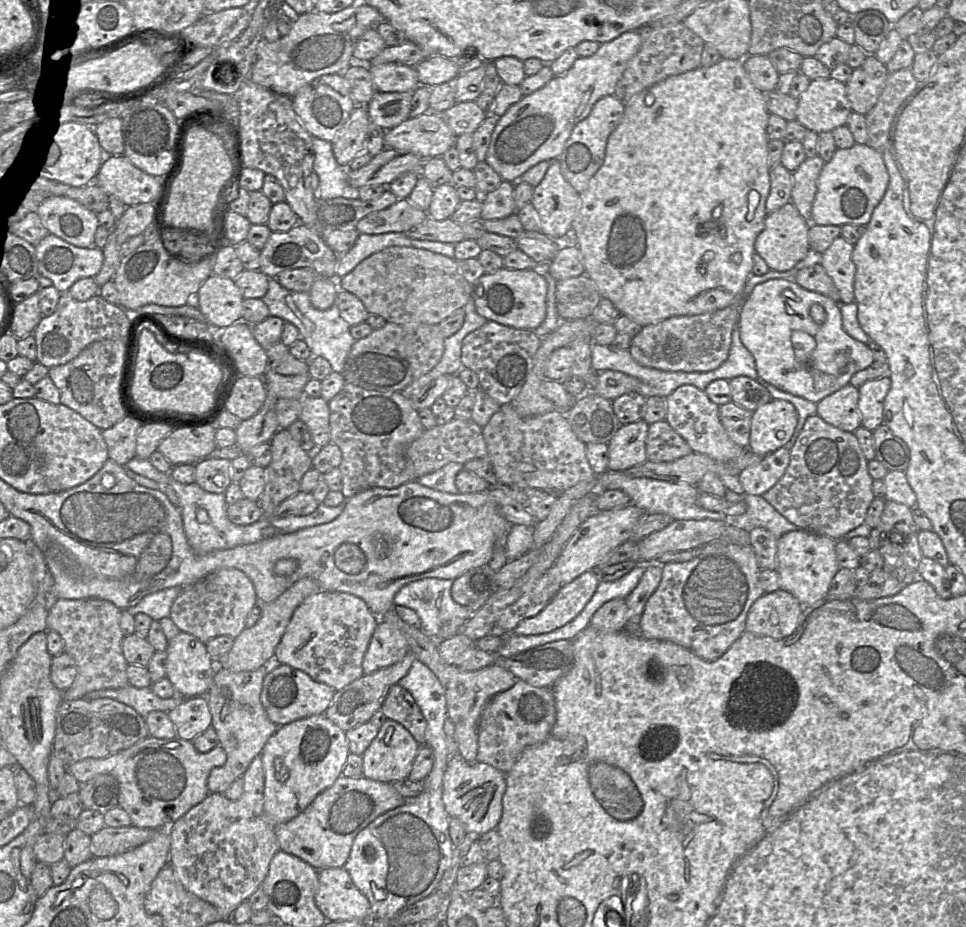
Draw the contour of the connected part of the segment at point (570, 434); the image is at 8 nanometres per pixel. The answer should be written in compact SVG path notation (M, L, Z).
M512 404L502 405L488 424L482 428L488 457L493 465L495 481L511 488L535 488L552 493L561 493L582 481L598 477L586 457L586 444L572 430L565 414L558 411L543 415L522 418Z

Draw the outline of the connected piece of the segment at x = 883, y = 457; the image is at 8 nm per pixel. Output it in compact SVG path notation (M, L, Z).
M885 425L873 431L875 459L888 471L906 472L909 465L909 449L904 441L897 437Z

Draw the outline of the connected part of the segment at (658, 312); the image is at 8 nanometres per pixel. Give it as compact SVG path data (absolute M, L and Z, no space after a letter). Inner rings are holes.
M721 59L716 64L710 67L699 66L698 68L670 76L657 84L642 90L638 94L632 96L627 103L625 103L624 114L623 117L618 124L618 126L613 130L613 132L609 135L607 145L606 145L606 153L603 165L600 169L595 173L595 175L590 179L588 187L582 193L580 193L580 205L578 211L576 213L575 219L572 223L572 233L571 236L575 241L575 244L579 248L582 258L583 264L585 268L585 273L583 275L587 275L591 280L596 284L598 291L602 298L610 300L614 306L619 310L621 315L625 315L637 324L642 327L647 325L657 324L663 320L666 320L670 317L674 316L686 316L686 315L698 315L708 312L713 312L716 310L724 309L729 306L732 302L734 302L739 296L743 295L743 290L746 284L747 279L752 274L753 268L753 254L756 252L754 249L754 242L758 234L764 228L765 218L767 216L766 211L766 200L770 191L770 167L768 165L768 134L767 134L767 125L769 118L769 110L767 108L768 103L768 95L759 91L752 83L749 78L742 60L731 60L731 59ZM717 204L723 205L722 215L718 218L720 220L720 232L718 233L709 233L708 235L700 235L700 231L703 228L706 228L707 225L712 223L714 218L712 217L712 210Z

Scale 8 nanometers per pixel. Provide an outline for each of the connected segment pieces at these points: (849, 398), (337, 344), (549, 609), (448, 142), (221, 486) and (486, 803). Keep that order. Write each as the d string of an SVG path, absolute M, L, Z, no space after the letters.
M846 385L817 403L816 414L826 423L846 432L861 426L859 389Z
M276 278L269 279L268 291L262 301L268 307L269 316L279 317L298 328L300 338L306 342L313 357L325 358L333 371L342 374L348 354L356 340L351 335L351 326L341 317L336 302L327 310L318 310L312 305L308 292L288 290L281 286Z
M590 570L562 585L539 614L520 621L513 633L519 636L538 635L564 626L584 609L599 582L598 570Z
M432 111L425 112L417 117L408 118L398 126L385 131L385 148L412 153L423 159L442 157L449 148L455 146L457 138L441 115Z
M221 458L203 459L195 464L195 483L203 490L220 494L232 483L231 460Z
M460 753L449 758L442 780L442 799L450 817L461 821L467 833L483 835L497 829L502 816L506 775L482 762L467 762Z

